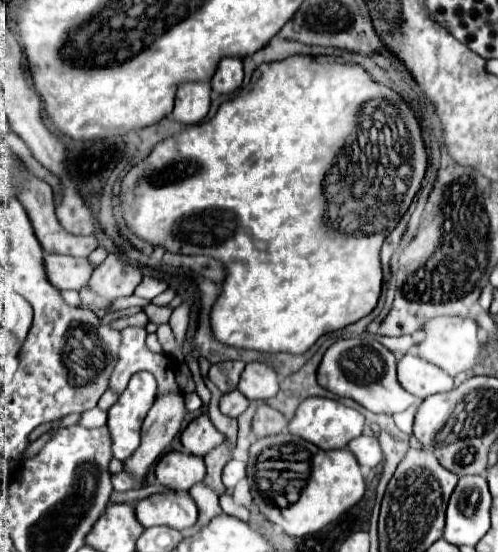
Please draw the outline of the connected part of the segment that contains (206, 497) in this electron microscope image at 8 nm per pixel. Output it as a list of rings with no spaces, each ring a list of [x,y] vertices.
[[[198,483],[196,487],[192,487],[190,495],[194,497],[194,501],[200,509],[200,517],[198,517],[196,527],[202,527],[204,523],[208,523],[212,517],[216,517],[222,511],[218,505],[218,495],[206,483]]]

